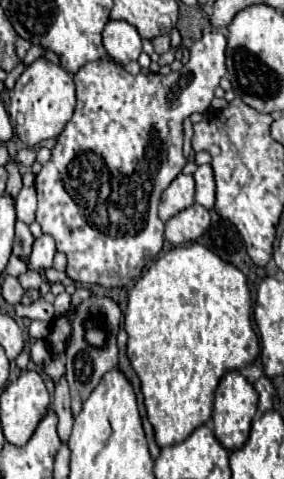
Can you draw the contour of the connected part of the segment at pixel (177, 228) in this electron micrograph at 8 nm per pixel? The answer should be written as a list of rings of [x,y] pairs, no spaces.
[[[191,205],[165,223],[165,239],[173,245],[185,245],[199,239],[209,227],[209,211],[201,205]]]

